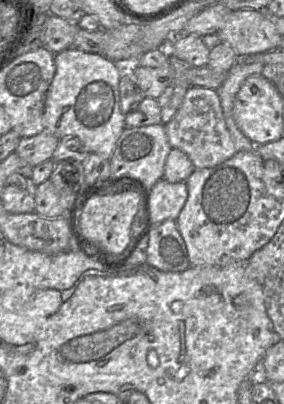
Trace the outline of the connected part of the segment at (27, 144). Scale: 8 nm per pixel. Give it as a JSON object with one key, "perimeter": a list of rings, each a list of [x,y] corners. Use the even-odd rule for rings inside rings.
{"perimeter":[[[44,129],[38,135],[20,138],[16,153],[34,167],[53,158],[59,141],[56,136]]]}

